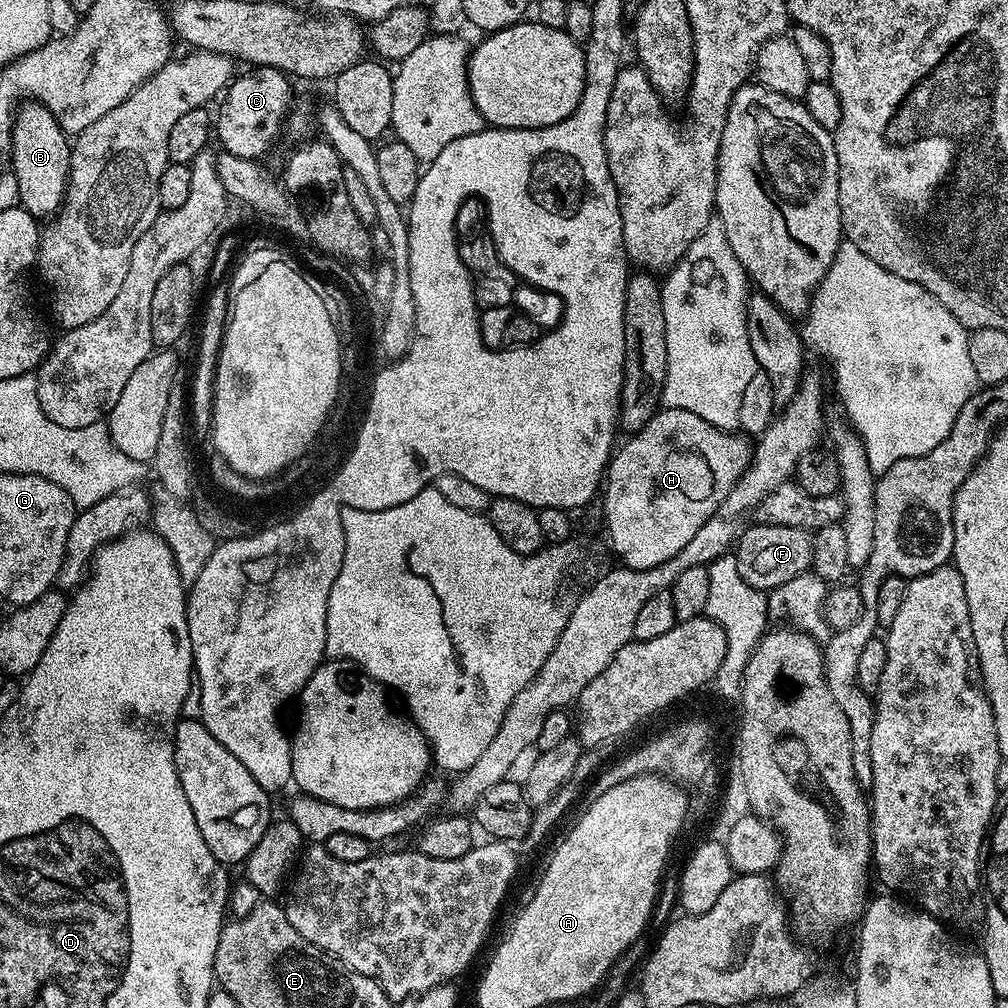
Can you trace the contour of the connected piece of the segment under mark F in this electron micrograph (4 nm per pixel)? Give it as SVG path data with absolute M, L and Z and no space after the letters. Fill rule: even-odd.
M756 522L753 525L753 528L752 525L745 527L734 545L738 574L742 574L742 578L746 578L750 586L771 590L811 569L812 536L805 529L774 526L763 522Z

